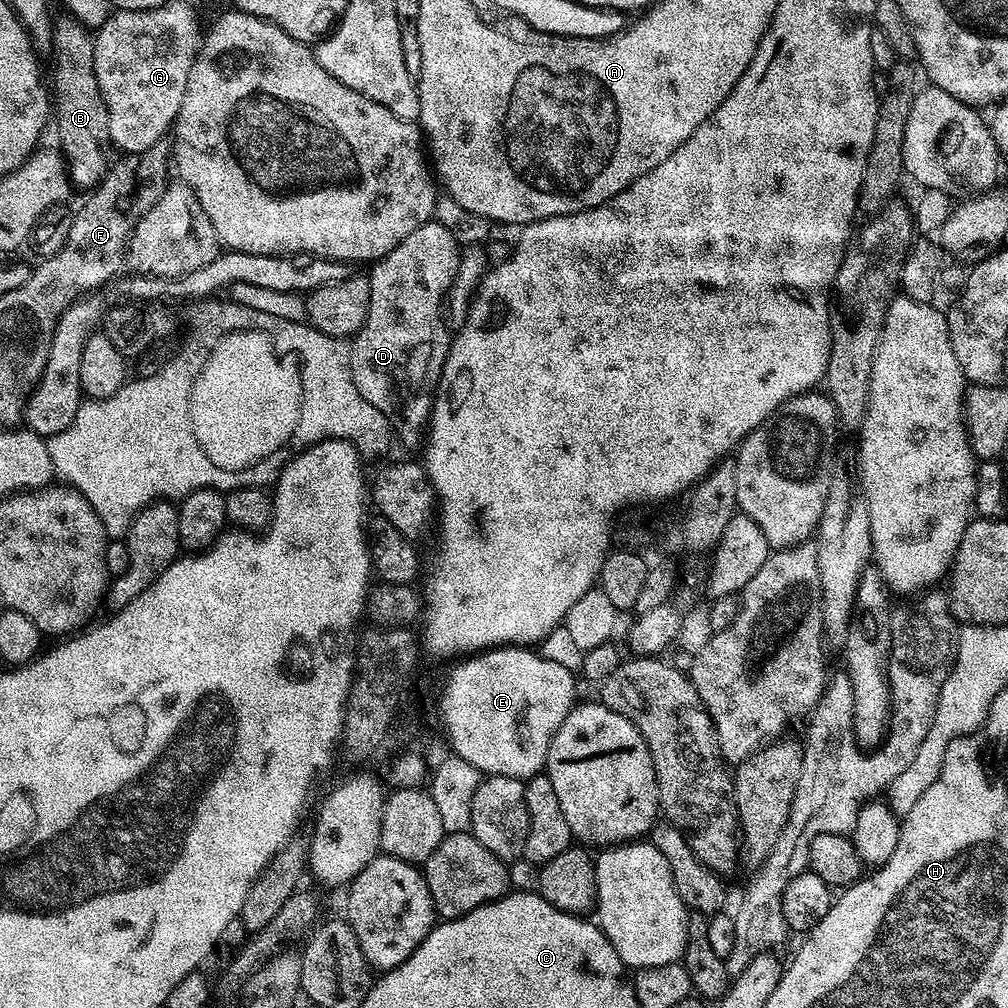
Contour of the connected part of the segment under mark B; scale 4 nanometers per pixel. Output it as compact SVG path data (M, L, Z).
M67 14L55 17L52 26L52 60L56 63L54 84L54 128L60 139L59 151L70 162L70 176L83 190L91 190L103 180L110 167L108 127L110 114L94 72L94 36L85 24Z

